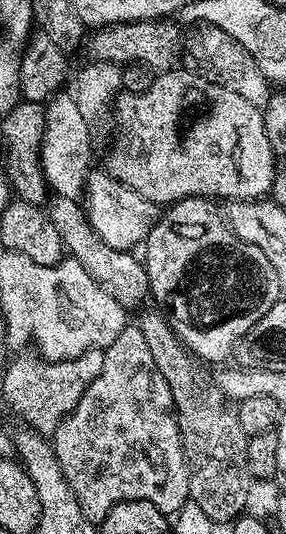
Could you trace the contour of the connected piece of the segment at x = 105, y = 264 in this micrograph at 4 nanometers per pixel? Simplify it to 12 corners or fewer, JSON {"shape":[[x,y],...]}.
{"shape":[[73,196],[47,204],[70,257],[126,308],[149,292],[144,263],[107,246]]}

